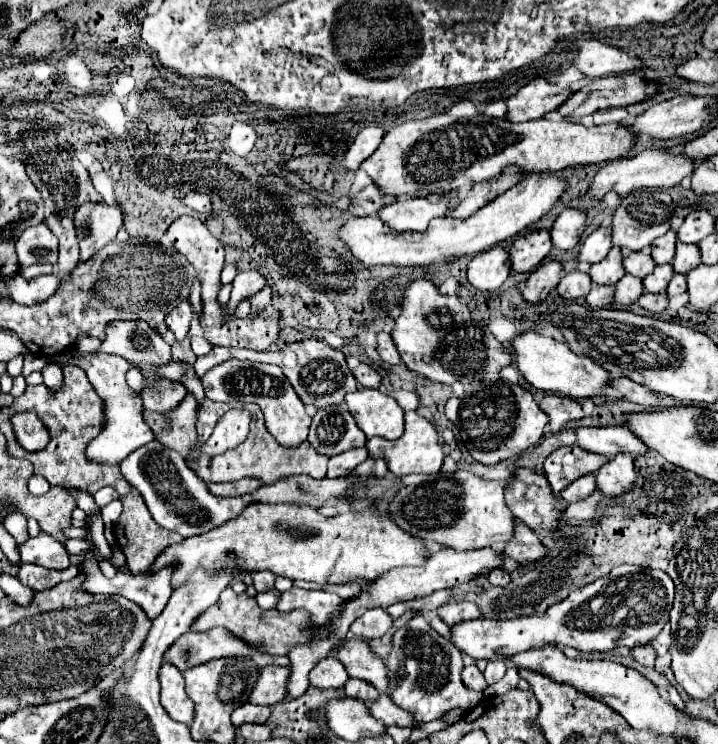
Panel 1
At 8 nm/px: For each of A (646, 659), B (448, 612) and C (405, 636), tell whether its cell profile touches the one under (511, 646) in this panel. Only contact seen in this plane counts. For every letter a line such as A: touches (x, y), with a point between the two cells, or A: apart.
A: touches (639, 645)
B: touches (466, 619)
C: touches (455, 646)

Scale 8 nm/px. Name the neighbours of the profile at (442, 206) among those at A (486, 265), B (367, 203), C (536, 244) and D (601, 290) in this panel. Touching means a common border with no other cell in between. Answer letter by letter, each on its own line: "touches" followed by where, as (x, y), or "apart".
A: apart
B: touches (384, 206)
C: apart
D: apart

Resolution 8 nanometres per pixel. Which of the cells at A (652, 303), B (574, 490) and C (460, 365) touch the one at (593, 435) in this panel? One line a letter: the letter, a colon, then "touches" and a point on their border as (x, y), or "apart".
A: apart
B: apart
C: apart

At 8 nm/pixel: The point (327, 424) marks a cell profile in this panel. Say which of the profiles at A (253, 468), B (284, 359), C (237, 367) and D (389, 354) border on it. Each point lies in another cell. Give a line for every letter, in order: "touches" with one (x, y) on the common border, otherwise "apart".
A: touches (315, 449)
B: touches (329, 405)
C: touches (309, 427)
D: apart

